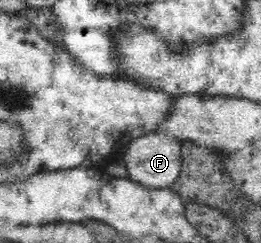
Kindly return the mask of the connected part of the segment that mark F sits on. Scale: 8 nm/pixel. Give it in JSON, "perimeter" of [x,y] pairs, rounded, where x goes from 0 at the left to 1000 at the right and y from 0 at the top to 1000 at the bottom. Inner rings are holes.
{"perimeter":[[[594,539],[494,584],[464,621],[464,650],[483,675],[490,733],[513,749],[582,774],[651,770],[693,704],[693,580]]]}

